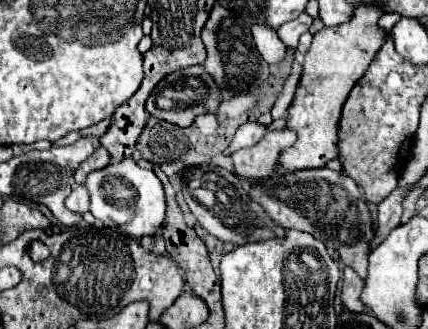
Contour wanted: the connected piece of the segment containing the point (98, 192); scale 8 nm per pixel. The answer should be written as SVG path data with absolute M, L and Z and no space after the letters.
M133 159L111 163L105 169L89 173L85 187L91 195L91 213L97 219L111 219L129 237L153 237L165 223L167 203L163 185L151 169L141 169Z

